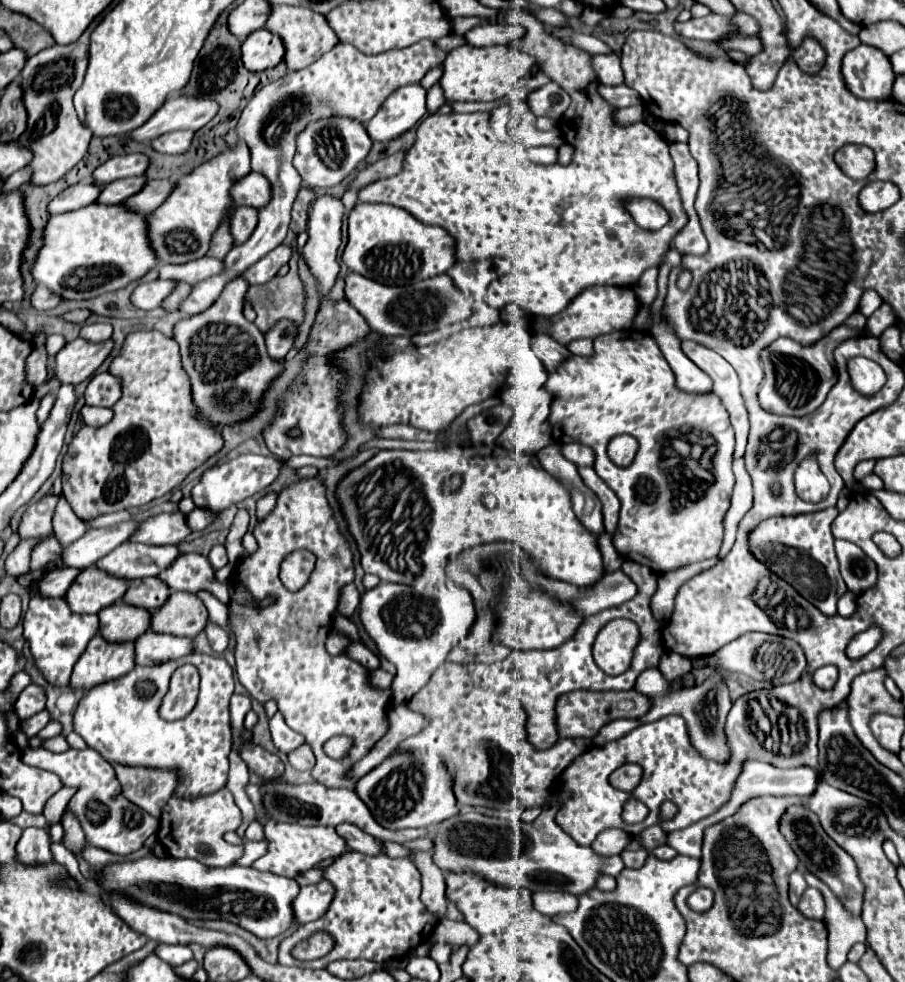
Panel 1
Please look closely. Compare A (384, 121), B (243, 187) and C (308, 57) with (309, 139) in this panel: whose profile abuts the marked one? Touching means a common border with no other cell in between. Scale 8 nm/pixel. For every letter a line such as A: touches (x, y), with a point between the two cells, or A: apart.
A: touches (368, 134)
B: apart
C: apart

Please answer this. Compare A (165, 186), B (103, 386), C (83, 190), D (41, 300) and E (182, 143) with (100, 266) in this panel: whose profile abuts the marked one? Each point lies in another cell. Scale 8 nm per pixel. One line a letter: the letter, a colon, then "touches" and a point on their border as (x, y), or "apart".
A: touches (134, 210)
B: apart
C: touches (73, 209)
D: touches (51, 290)
E: apart

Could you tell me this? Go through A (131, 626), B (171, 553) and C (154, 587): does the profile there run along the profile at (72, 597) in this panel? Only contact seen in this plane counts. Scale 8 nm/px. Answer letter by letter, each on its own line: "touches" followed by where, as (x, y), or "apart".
A: touches (108, 605)
B: touches (110, 573)
C: touches (126, 590)

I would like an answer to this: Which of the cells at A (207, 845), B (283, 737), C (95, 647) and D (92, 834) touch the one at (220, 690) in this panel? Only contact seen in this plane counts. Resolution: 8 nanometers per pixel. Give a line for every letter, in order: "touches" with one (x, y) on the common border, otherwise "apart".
A: touches (198, 796)
B: apart
C: touches (111, 679)
D: touches (100, 754)

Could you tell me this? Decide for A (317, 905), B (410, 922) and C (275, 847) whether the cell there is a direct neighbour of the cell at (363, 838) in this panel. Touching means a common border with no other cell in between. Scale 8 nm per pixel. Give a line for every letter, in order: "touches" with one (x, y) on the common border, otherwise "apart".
A: apart
B: touches (364, 853)
C: touches (341, 837)

